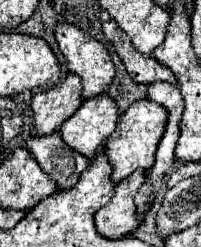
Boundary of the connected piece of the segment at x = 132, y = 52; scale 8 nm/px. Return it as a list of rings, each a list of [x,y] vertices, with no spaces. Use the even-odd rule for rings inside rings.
[[[107,21],[103,23],[103,35],[107,37],[107,41],[115,47],[117,55],[121,57],[127,73],[131,75],[131,79],[139,85],[151,85],[155,81],[167,81],[167,83],[177,83],[175,75],[163,67],[155,57],[145,57],[141,55],[131,39],[127,37],[125,31],[119,29],[119,25],[115,21]]]

